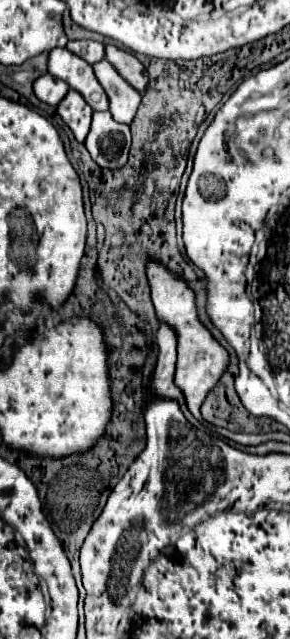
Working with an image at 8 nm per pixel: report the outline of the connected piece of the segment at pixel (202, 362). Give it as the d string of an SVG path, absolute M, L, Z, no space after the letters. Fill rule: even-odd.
M157 261L147 263L147 277L149 277L149 285L151 285L151 297L153 297L157 319L161 323L167 323L169 327L173 327L173 331L177 331L177 375L175 375L173 383L177 383L177 387L181 387L181 393L185 395L185 403L187 403L191 415L205 426L208 425L211 431L217 430L218 428L211 426L203 419L200 407L203 399L207 397L209 389L213 389L213 383L217 383L217 379L223 375L223 369L229 363L229 355L197 319L195 295L185 281L177 279L171 271L167 271Z

